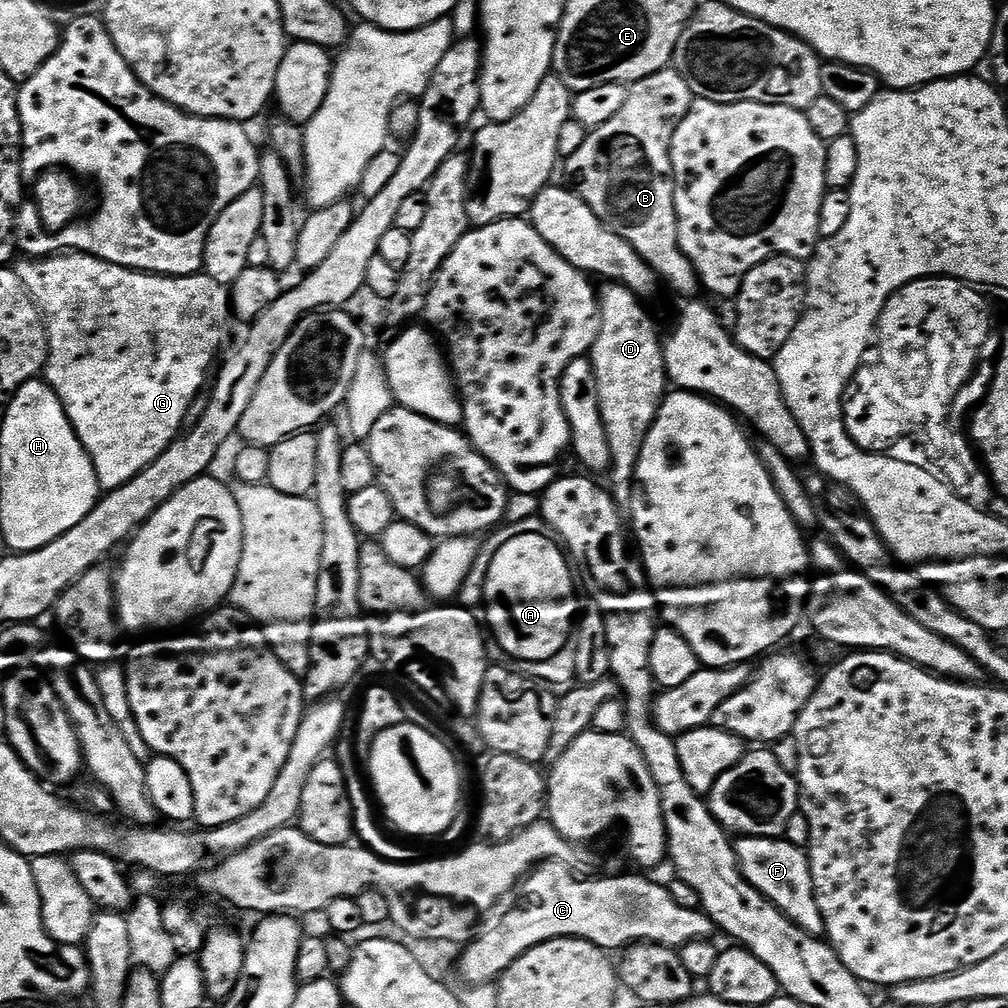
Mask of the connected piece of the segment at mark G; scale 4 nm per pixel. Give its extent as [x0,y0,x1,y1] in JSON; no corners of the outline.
[14,251,230,490]

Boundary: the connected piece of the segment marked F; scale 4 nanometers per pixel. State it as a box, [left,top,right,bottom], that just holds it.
[734,836,824,936]

